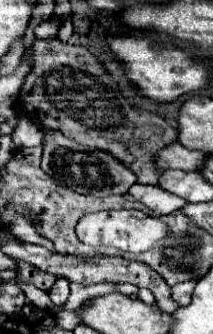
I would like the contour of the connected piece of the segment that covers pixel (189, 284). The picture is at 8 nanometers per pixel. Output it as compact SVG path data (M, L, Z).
M187 280L187 282L183 282L183 284L173 286L173 288L171 288L171 292L173 292L173 300L179 302L181 306L187 306L187 302L189 302L191 296L193 296L195 282L197 282L197 280Z

